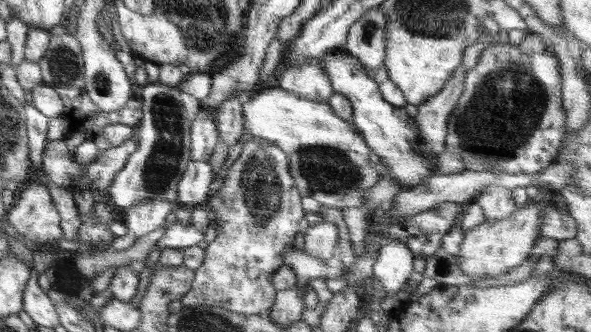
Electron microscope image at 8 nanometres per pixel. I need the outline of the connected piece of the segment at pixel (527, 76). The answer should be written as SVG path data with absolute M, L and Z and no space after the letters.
M529 33L521 43L495 43L485 48L477 65L468 70L464 91L447 122L446 148L465 162L465 170L533 174L547 169L565 140L566 111L562 106L560 61L545 40Z

